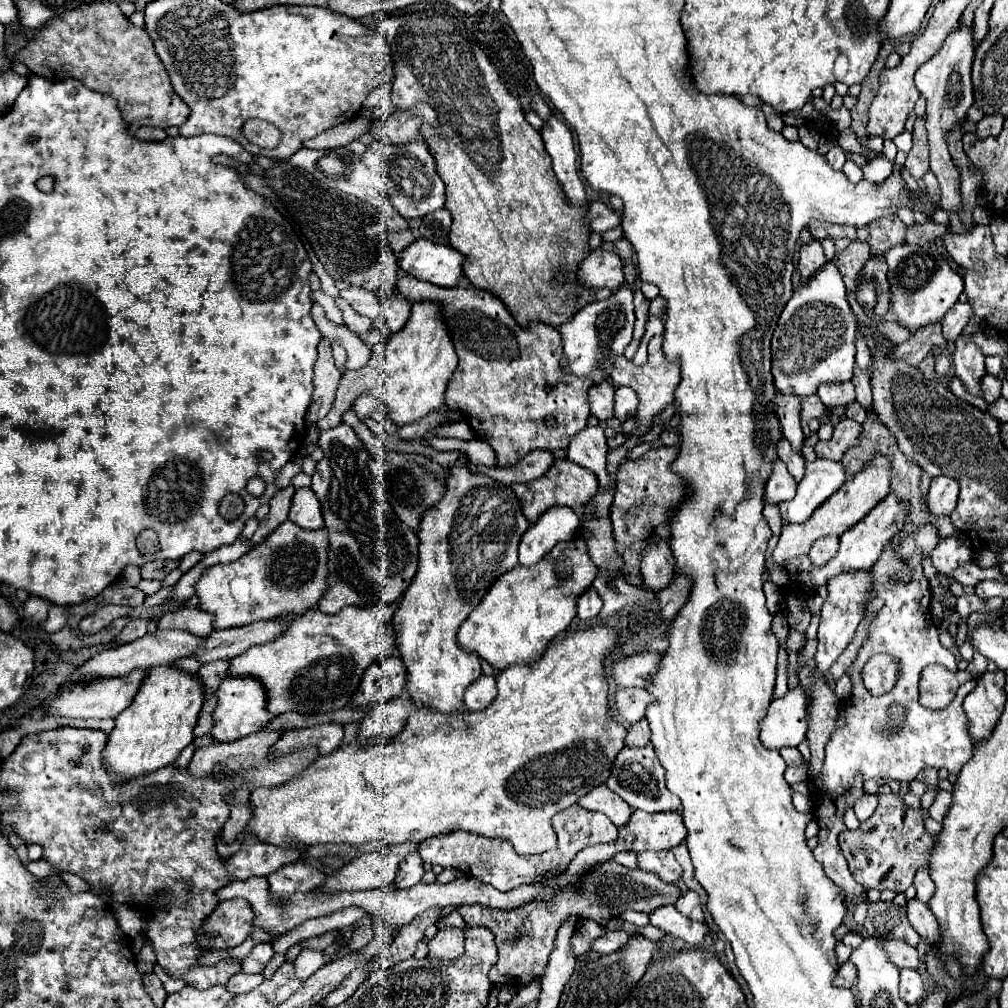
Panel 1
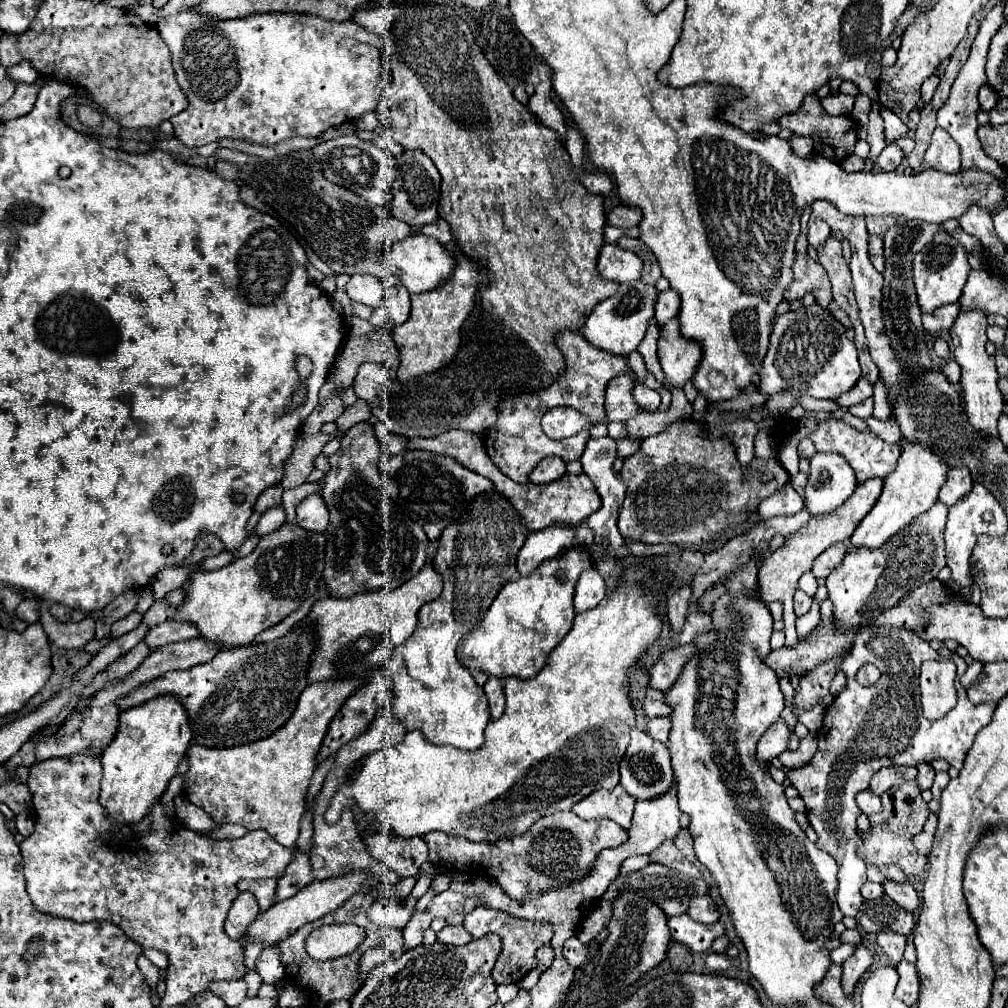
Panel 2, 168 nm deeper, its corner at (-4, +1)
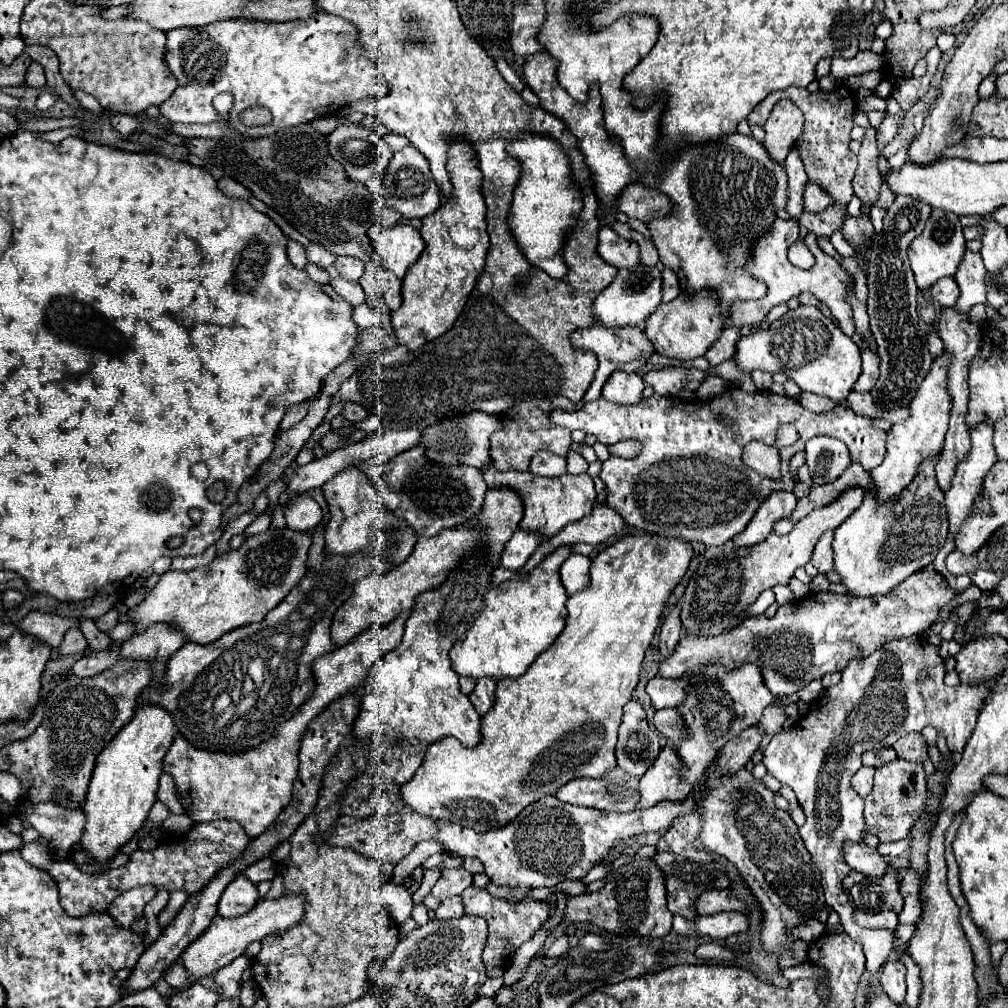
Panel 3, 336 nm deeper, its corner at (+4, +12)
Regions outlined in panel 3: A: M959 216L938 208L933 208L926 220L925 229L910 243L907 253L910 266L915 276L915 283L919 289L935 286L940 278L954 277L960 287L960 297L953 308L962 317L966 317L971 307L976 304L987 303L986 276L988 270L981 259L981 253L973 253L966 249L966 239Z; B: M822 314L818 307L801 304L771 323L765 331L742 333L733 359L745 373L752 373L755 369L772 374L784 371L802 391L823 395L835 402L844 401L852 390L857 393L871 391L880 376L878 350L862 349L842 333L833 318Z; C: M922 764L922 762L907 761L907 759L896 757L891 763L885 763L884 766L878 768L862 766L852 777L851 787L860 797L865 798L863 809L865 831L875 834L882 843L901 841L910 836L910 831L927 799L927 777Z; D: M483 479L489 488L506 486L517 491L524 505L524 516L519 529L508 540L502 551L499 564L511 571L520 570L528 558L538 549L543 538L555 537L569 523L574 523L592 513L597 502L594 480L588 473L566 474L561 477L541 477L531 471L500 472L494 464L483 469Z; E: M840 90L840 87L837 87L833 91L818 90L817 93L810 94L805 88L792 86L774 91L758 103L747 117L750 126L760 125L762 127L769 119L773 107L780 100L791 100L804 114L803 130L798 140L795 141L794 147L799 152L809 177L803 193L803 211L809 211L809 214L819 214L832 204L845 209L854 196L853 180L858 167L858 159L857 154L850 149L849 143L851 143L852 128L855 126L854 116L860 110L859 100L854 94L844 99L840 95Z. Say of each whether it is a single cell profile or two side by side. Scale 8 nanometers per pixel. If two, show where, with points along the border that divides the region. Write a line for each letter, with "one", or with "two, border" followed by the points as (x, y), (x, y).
A: two, border (966, 249), (959, 263), (953, 276)
B: two, border (862, 349), (860, 351), (859, 377), (855, 381), (853, 389)
C: two, border (875, 768), (871, 790), (865, 797)
D: two, border (519, 529), (537, 532), (542, 538)
E: two, border (809, 181), (812, 180), (821, 186), (828, 193), (833, 203)

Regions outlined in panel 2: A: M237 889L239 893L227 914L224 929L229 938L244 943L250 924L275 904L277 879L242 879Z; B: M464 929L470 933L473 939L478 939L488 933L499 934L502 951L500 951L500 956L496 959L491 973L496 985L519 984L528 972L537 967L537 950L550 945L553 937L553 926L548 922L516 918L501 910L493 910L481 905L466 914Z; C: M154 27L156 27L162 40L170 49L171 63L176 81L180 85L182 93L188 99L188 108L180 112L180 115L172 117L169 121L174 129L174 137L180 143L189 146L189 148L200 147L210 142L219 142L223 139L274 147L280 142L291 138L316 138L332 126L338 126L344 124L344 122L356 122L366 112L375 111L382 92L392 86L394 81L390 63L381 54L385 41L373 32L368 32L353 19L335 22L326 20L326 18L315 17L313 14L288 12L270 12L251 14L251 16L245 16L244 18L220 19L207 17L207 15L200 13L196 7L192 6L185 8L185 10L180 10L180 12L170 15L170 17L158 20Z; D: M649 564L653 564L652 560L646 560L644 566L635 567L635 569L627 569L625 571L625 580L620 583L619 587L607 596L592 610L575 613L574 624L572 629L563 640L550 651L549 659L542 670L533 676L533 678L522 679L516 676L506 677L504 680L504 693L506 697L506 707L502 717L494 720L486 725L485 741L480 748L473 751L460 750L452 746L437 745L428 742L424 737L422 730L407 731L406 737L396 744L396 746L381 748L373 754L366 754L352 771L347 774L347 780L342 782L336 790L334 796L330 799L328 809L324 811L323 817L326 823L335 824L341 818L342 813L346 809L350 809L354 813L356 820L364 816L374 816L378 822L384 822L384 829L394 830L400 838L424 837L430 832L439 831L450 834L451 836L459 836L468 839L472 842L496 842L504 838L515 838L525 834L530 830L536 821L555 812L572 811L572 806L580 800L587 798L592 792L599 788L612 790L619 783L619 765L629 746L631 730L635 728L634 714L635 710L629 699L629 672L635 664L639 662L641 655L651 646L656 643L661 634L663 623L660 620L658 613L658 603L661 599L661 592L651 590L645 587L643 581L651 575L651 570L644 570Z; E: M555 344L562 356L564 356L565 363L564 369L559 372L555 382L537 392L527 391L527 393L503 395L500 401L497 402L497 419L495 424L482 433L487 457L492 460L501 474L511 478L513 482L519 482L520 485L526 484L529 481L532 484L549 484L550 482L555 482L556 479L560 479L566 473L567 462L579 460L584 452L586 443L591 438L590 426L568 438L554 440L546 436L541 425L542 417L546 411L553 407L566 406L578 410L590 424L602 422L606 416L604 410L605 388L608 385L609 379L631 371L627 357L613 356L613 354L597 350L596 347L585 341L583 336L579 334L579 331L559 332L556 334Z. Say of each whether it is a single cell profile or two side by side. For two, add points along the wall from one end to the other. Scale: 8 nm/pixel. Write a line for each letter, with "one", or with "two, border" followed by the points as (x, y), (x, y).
A: two, border (239, 892), (248, 890), (255, 897), (261, 912)
B: one
C: one
D: one
E: two, border (566, 462), (561, 457), (546, 456), (528, 474), (529, 480)

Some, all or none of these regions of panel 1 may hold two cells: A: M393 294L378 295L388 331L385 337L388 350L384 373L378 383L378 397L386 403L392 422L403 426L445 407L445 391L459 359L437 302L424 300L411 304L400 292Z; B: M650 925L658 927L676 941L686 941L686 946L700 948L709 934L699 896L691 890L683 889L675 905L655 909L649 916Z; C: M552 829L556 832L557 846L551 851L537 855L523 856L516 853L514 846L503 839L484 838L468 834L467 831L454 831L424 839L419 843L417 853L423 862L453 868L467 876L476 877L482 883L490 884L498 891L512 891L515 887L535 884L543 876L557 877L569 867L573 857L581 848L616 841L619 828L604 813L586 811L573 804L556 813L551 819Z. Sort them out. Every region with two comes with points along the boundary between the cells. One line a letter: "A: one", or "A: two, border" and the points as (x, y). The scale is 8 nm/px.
A: two, border (411, 304), (405, 325), (394, 332), (388, 333)
B: two, border (673, 906), (689, 918), (704, 922)
C: one

